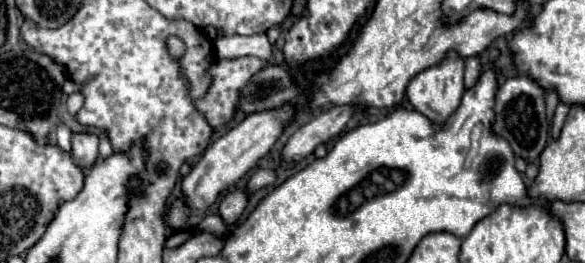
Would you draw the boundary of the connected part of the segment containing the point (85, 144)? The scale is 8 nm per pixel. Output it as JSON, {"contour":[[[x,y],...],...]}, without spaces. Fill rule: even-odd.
{"contour":[[[72,134],[72,156],[80,168],[90,168],[98,160],[98,136]]]}

